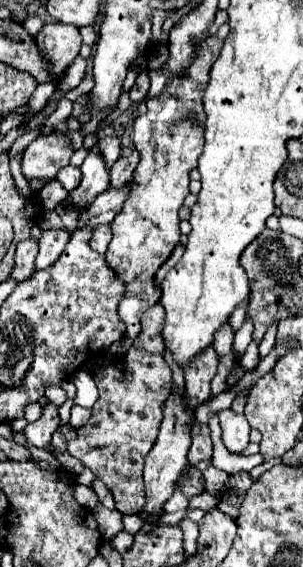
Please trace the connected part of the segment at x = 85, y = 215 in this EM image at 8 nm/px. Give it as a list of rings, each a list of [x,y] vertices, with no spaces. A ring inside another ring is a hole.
[[[127,181],[121,189],[105,189],[81,215],[79,215],[79,227],[95,227],[99,223],[111,223],[113,217],[121,211],[121,205],[125,203],[125,197],[131,191],[131,183]]]

